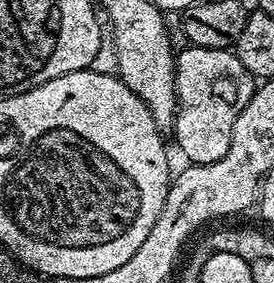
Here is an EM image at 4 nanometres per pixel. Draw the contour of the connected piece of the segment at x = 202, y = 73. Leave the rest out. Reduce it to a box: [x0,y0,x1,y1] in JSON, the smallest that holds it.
[173,45,257,164]

